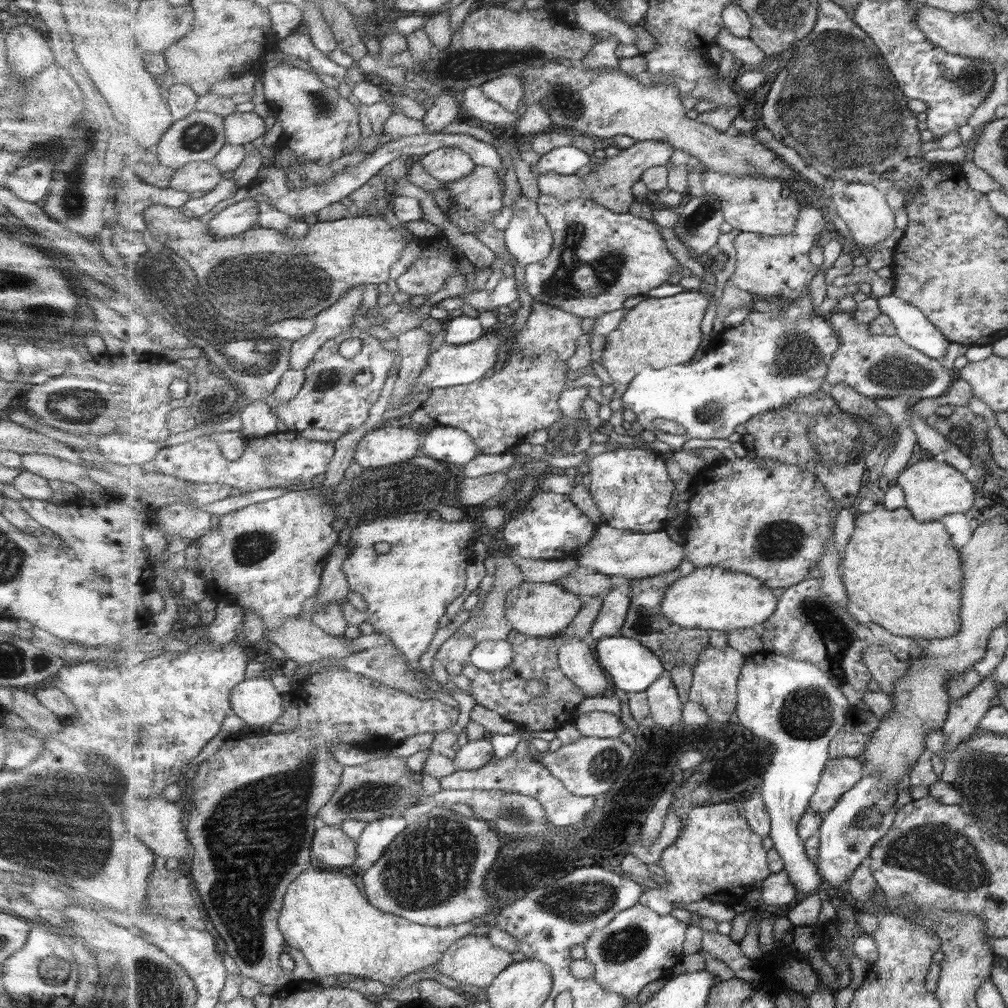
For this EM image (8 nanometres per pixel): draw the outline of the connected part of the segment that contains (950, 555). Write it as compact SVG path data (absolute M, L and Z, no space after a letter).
M877 502L872 511L859 513L855 519L855 534L847 543L845 558L842 559L845 574L845 586L861 609L871 614L875 624L900 637L909 637L931 641L935 638L949 638L961 633L961 582L963 582L962 555L951 546L951 534L943 522L919 522L906 506L889 510L883 503Z

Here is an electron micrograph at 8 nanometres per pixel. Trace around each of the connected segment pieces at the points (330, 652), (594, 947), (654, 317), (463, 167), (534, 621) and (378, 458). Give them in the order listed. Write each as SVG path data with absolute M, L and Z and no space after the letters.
M304 616L285 619L285 623L279 629L266 631L266 638L279 646L289 660L298 665L319 660L340 661L347 654L359 653L359 650L346 644L351 638L331 636L310 617Z
M642 903L623 910L610 926L593 930L585 944L585 960L595 967L592 980L611 993L619 993L629 1001L635 1000L649 982L668 977L671 968L682 960L683 942L689 926L673 914L658 914Z
M684 290L669 298L647 296L631 308L616 329L606 335L606 348L599 357L615 384L629 385L638 374L649 367L661 370L693 360L703 344L701 322L709 306L709 299L701 290Z
M447 147L424 155L420 161L426 171L442 183L455 182L469 176L477 165L467 151Z
M525 582L507 595L506 614L514 630L532 637L557 637L571 625L583 609L584 598L557 583Z
M389 422L380 429L369 432L359 442L352 462L363 470L381 469L416 458L421 447L415 426L405 428Z

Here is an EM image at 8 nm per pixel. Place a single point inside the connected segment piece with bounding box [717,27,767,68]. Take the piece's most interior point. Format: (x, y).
(743, 49)

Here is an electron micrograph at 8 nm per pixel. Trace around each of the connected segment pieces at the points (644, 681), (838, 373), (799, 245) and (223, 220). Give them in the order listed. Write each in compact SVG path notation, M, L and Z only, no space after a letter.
M623 635L601 638L596 644L596 653L601 666L609 674L612 684L628 695L646 692L651 685L659 681L659 678L668 674L665 663L659 658L659 655L639 639L627 638Z
M836 308L831 312L829 322L834 326L842 344L835 351L827 371L826 378L829 384L845 382L864 396L885 400L900 397L913 405L925 398L944 396L950 390L955 379L950 370L945 368L942 360L931 358L923 351L917 350L897 334L871 333L870 323L859 322L852 313Z
M803 208L803 217L797 220L797 226L791 234L785 236L765 236L763 234L737 232L735 246L738 261L736 270L730 277L730 284L741 290L757 295L779 296L797 300L803 292L810 288L813 278L820 272L822 266L815 266L809 258L811 248L817 242L817 236L830 225L823 211L817 208Z
M250 197L215 214L209 221L209 230L211 236L223 240L257 228L260 223L261 213L258 210L258 202Z

